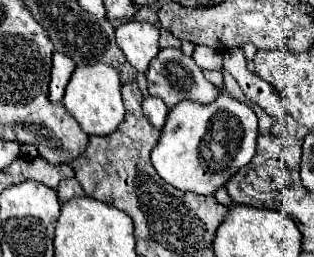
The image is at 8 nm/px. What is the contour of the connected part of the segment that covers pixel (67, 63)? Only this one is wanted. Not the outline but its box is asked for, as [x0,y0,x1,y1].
[49,53,75,101]

